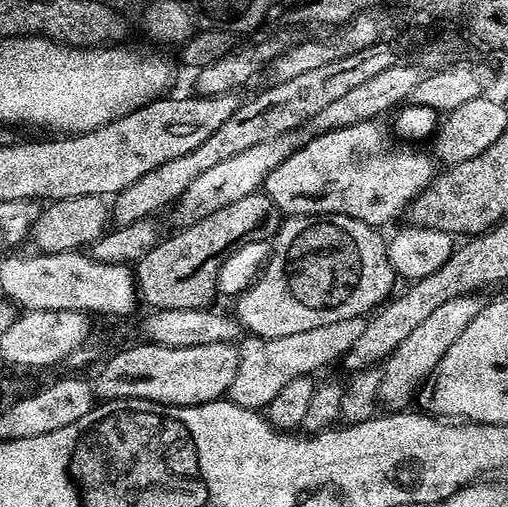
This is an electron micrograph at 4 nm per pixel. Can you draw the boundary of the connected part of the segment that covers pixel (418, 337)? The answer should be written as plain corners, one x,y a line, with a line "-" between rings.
469,294
442,302
442,306
438,306
438,310
430,313
406,337
406,342
402,342
402,346
398,346
392,351
391,356
382,366
383,376
379,395
379,399
384,404
385,402
389,404
389,409
404,410
411,405
408,403
411,402
416,387
424,379
425,383
435,373
438,362
446,354
446,350
450,350
450,346
454,346
458,334
462,334
462,330
466,330
466,326
470,326
470,322
474,322
474,318
478,318
478,314
484,309
486,300
485,297
480,296
482,295

